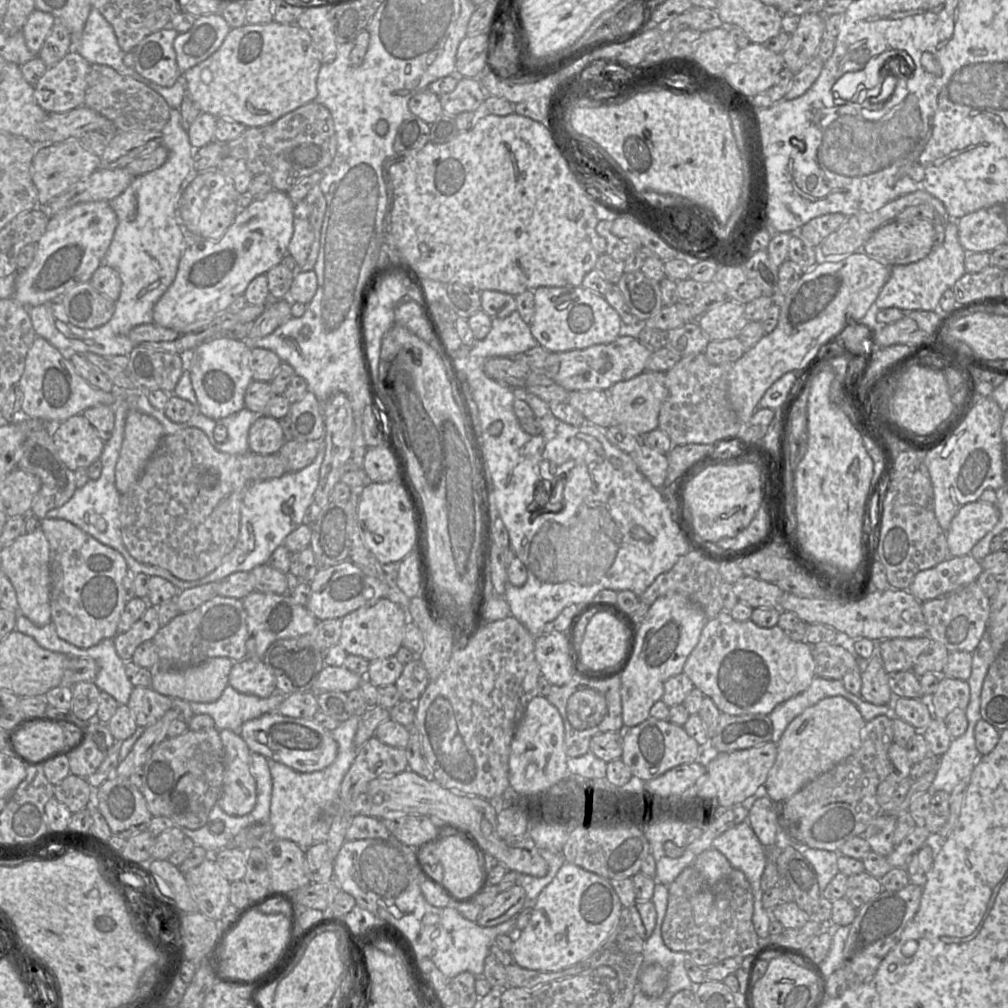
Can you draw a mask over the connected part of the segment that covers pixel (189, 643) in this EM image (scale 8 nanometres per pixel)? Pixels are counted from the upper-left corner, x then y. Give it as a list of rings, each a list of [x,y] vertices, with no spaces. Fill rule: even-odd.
[[[214,596],[192,611],[178,614],[161,626],[151,639],[162,670],[183,670],[214,657],[227,657],[238,662],[248,656],[247,614],[242,599]]]

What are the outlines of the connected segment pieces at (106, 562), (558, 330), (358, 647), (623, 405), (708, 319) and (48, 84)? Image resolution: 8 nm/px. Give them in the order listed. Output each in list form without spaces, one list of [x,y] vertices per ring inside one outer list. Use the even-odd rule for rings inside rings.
[[[45,517],[40,528],[49,542],[51,622],[58,636],[79,648],[114,638],[127,603],[123,579],[128,565],[122,554],[64,519]]]
[[[583,286],[539,287],[533,293],[534,315],[530,330],[538,344],[550,353],[610,343],[625,331],[620,315],[604,296]]]
[[[380,598],[374,605],[363,606],[341,619],[341,636],[338,644],[347,652],[368,661],[395,656],[402,646],[404,627],[407,623],[406,611],[390,599]]]
[[[644,371],[629,379],[615,383],[606,390],[610,402],[614,422],[634,430],[641,436],[658,428],[658,417],[661,405],[667,397],[665,387],[665,373],[658,371]]]
[[[727,300],[708,310],[697,319],[697,323],[708,337],[709,342],[739,336],[741,330],[749,322],[745,317],[744,305]]]
[[[74,49],[47,68],[34,86],[36,103],[48,114],[84,105],[91,64]]]

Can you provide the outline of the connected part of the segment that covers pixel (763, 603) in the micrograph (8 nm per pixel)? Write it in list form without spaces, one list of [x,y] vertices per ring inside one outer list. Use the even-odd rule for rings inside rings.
[[[743,576],[733,584],[733,590],[740,602],[752,608],[778,607],[783,591],[775,584]]]

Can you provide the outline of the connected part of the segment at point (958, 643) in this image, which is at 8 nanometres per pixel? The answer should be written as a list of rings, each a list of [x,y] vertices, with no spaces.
[[[976,581],[921,603],[928,626],[928,636],[932,640],[942,643],[949,652],[966,651],[972,653],[976,649],[987,629],[990,614],[990,598]]]

